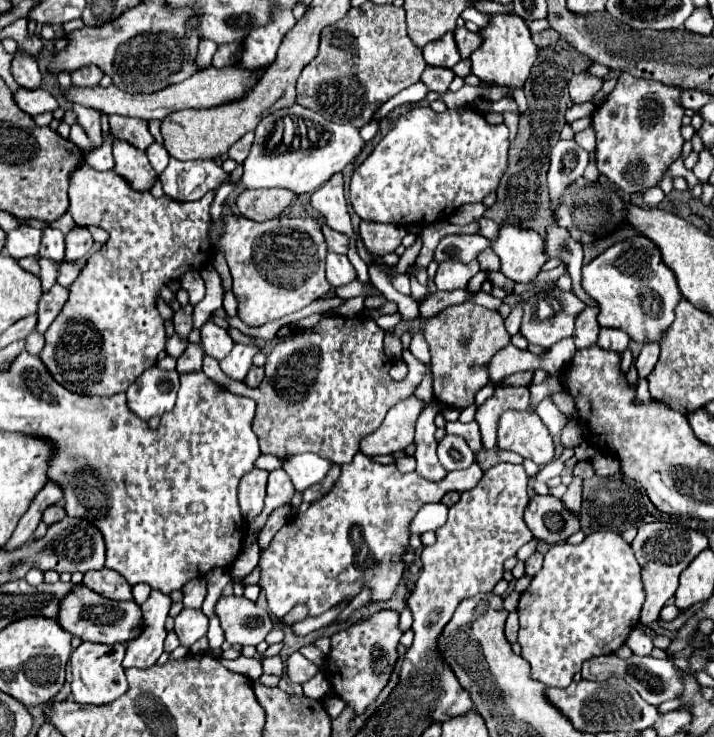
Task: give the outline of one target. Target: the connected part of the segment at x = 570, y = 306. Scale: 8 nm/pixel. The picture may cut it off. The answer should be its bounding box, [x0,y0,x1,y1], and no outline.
[521,287,585,347]

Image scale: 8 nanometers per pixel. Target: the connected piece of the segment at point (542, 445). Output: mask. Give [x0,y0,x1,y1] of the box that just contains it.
[497,409,553,465]

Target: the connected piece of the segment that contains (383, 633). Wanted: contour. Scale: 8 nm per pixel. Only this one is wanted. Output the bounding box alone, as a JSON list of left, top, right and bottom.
[325,611,403,719]

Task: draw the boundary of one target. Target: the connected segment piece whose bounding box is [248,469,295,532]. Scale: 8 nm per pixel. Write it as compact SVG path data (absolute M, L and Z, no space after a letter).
M283 469L271 471L263 511L255 521L248 524L249 531L260 531L275 509L279 509L283 505L291 505L293 495L295 495L295 489L293 489L293 483L289 481L289 475Z

